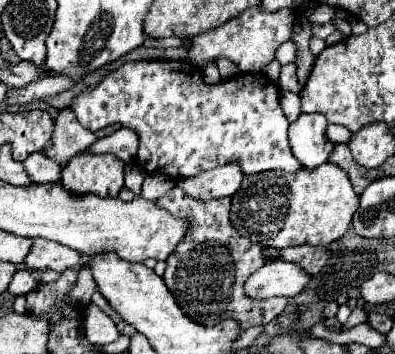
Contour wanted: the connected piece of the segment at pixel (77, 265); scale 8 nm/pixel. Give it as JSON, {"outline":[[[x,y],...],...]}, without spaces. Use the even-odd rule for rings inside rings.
{"outline":[[[34,239],[32,251],[28,253],[24,265],[30,271],[64,273],[66,269],[82,269],[86,265],[86,259],[82,253],[76,253],[74,249],[68,249],[56,241]]]}

